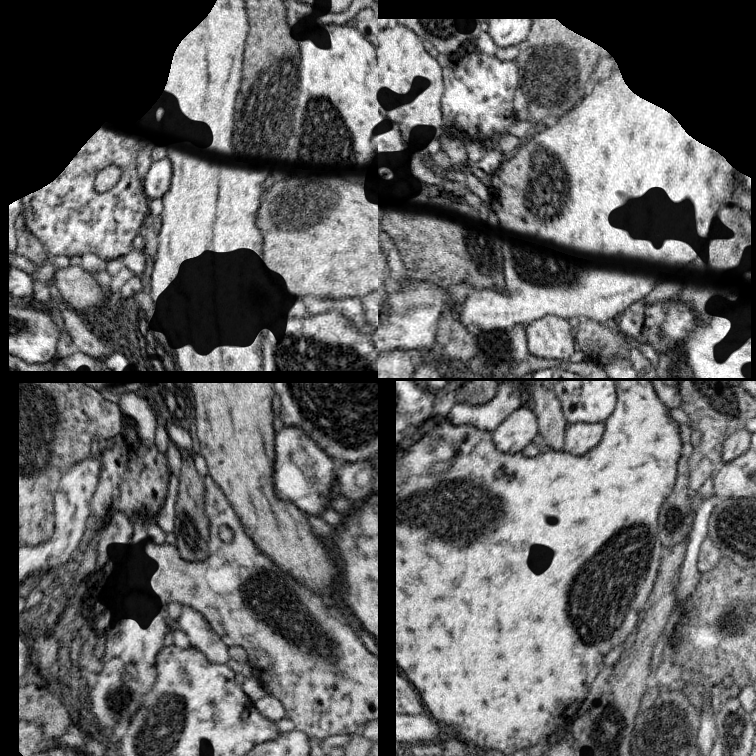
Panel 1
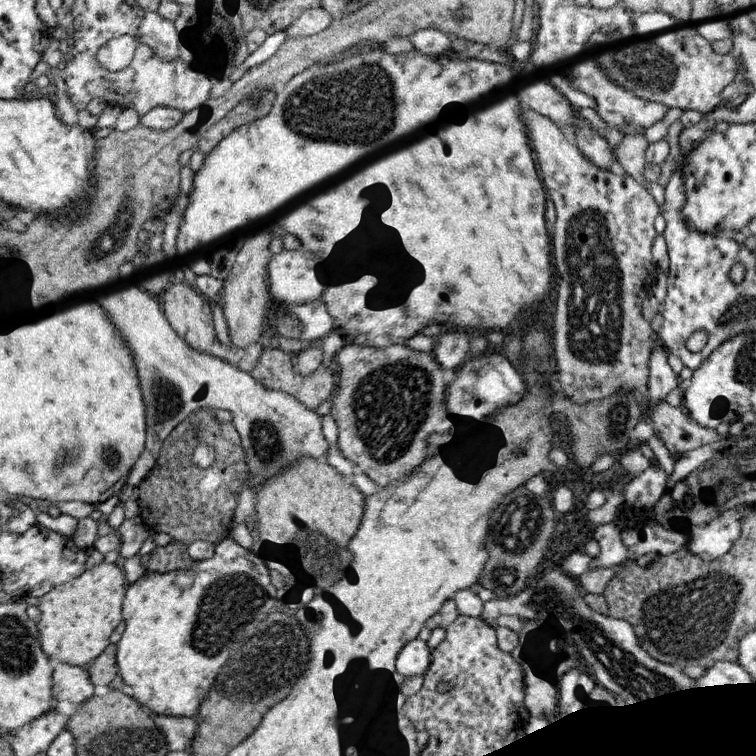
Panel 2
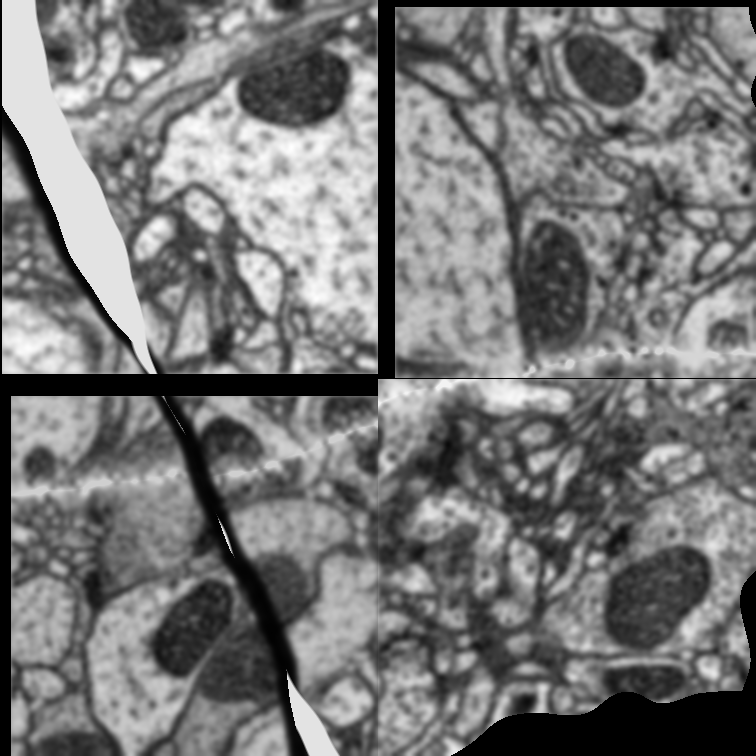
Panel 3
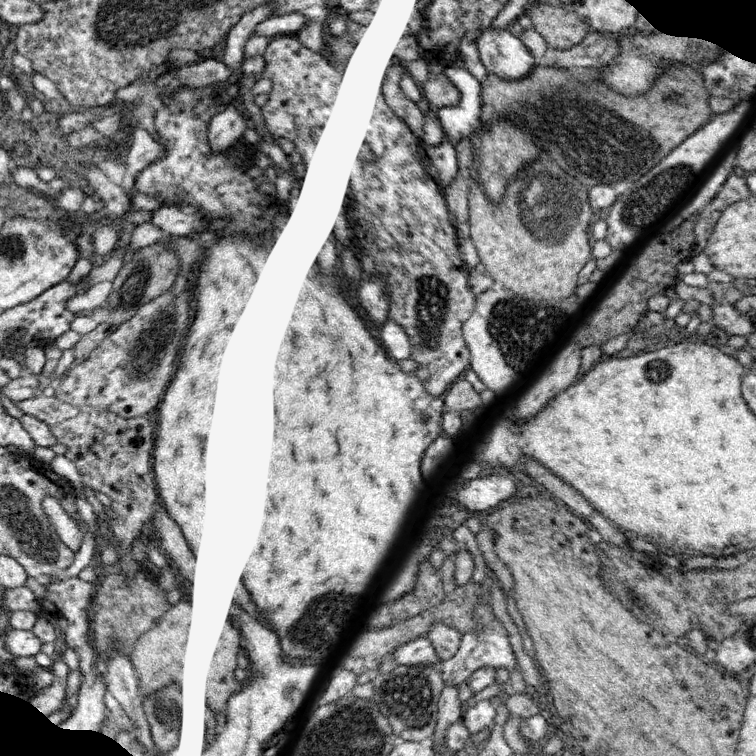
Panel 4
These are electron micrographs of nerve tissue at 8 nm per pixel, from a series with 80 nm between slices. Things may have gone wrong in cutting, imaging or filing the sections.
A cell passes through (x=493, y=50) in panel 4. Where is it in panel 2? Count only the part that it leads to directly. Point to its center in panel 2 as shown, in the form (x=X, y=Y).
(x=413, y=659)

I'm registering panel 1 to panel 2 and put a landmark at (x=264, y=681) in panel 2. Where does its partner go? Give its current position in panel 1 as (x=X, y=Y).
(x=257, y=105)

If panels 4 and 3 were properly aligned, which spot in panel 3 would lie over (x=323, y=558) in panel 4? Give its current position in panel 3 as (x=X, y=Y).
(x=345, y=149)

